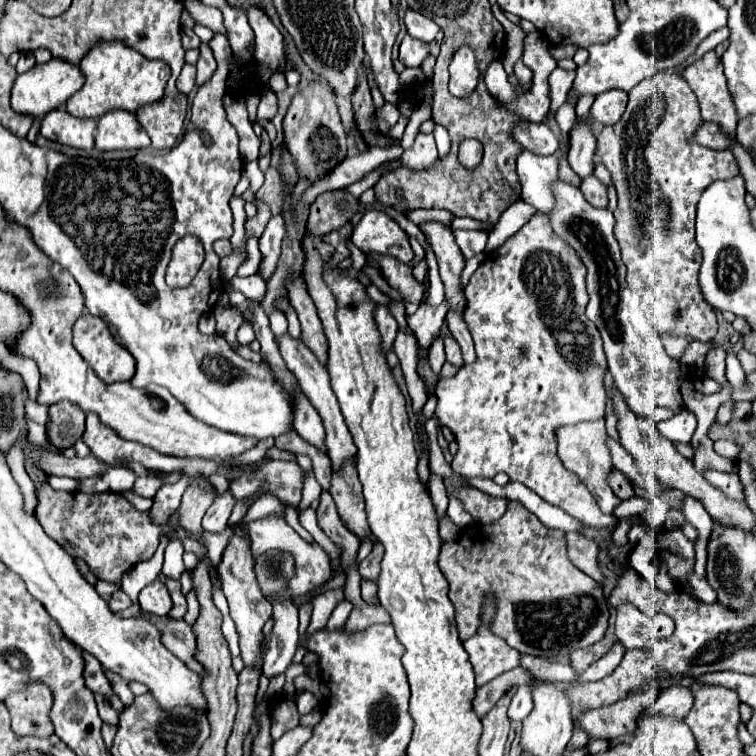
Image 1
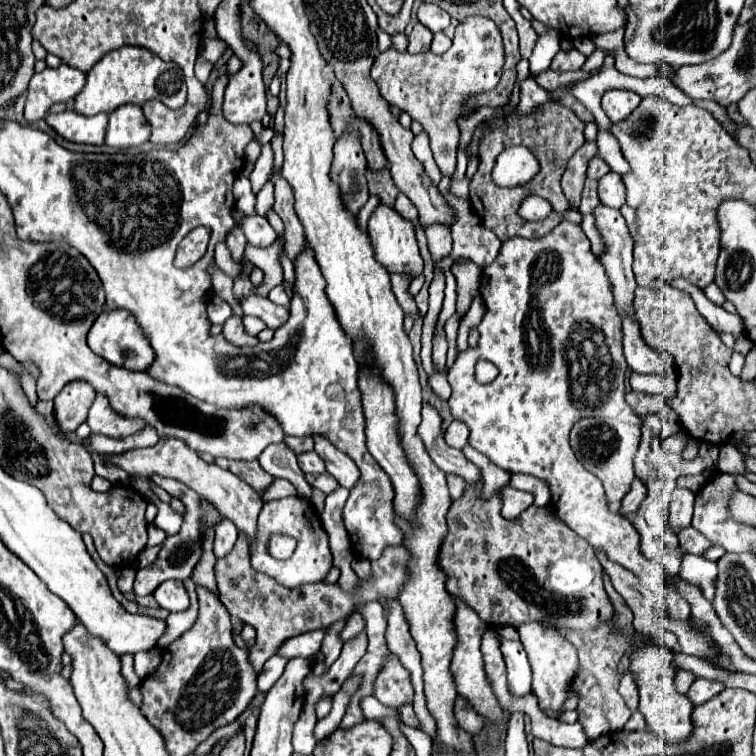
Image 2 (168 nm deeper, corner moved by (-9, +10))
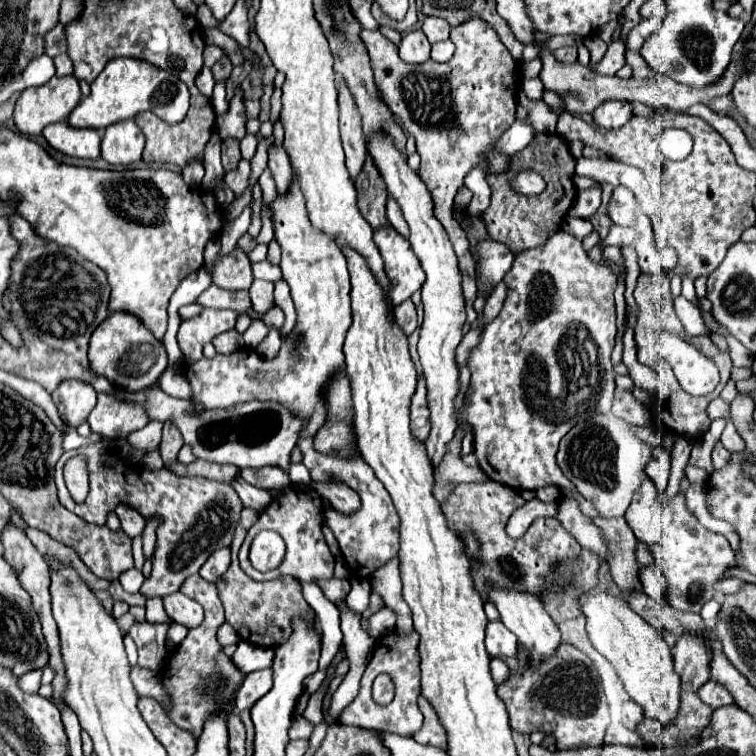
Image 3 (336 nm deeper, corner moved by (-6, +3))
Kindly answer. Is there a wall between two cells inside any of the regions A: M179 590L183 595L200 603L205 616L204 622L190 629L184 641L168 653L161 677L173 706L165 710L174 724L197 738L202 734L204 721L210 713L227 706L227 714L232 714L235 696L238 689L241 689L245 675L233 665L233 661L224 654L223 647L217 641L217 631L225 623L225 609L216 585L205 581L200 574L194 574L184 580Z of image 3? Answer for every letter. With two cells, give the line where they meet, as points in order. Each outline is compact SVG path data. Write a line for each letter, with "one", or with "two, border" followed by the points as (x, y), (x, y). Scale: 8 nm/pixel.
A: one

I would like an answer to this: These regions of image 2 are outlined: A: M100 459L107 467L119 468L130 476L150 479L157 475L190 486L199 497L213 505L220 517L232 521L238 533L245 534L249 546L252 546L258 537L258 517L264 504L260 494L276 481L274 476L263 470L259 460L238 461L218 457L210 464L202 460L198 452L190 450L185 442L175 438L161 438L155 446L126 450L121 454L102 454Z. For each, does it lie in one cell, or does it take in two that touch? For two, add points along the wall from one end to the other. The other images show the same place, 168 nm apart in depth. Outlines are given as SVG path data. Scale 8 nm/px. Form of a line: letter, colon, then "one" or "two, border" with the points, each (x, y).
A: two, border (213, 463), (235, 473), (259, 494)

